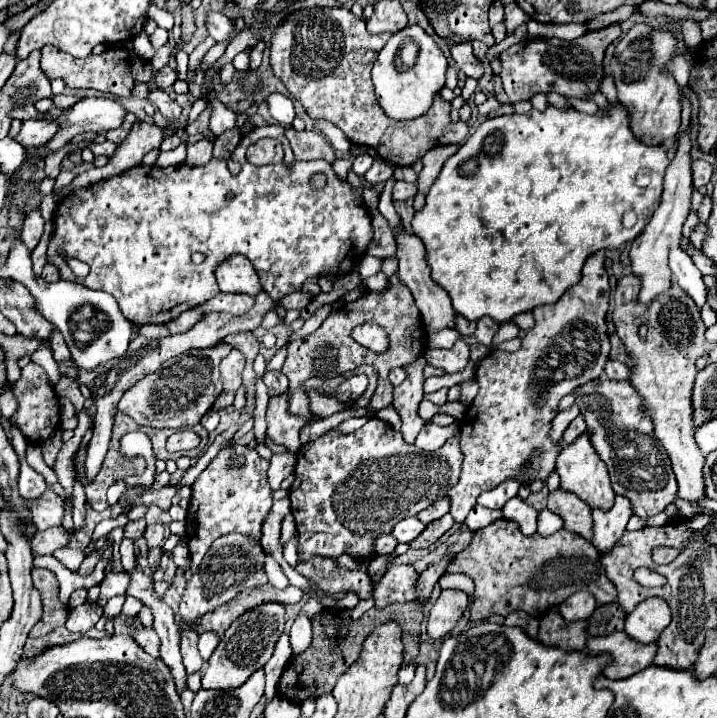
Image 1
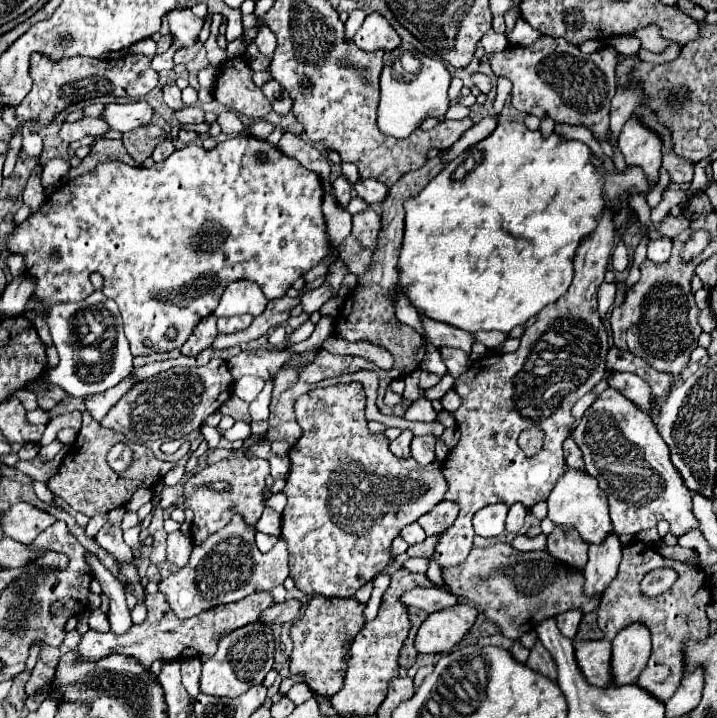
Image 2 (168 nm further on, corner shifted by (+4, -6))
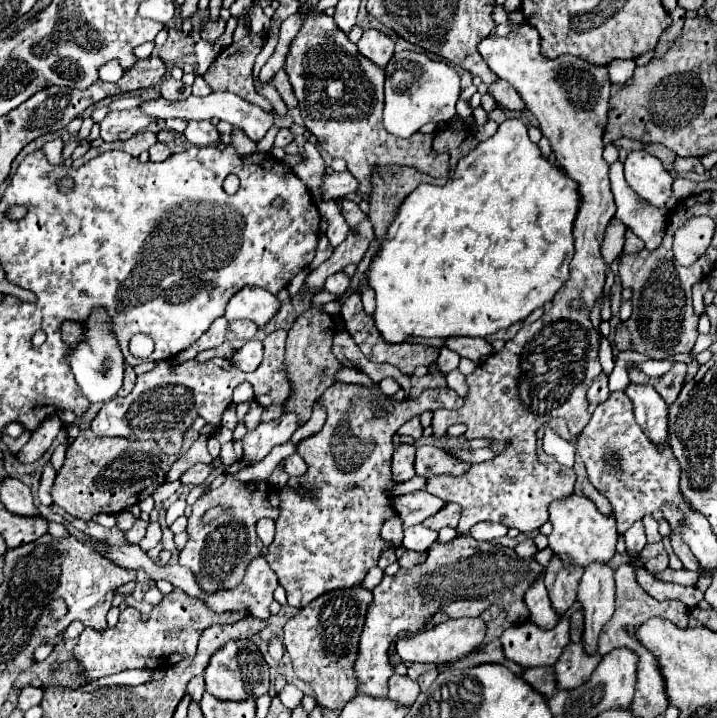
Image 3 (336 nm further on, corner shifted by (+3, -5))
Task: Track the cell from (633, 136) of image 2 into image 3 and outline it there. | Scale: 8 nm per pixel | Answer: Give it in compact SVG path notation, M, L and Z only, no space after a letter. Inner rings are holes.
M632 151L626 157L624 173L628 185L646 201L662 207L672 191L672 175L664 169L662 161L646 151Z

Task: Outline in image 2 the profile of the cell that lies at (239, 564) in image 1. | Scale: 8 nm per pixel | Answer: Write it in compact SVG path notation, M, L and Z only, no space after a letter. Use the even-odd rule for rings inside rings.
M233 516L225 528L193 548L185 568L159 582L159 592L165 594L169 606L179 618L191 618L203 610L237 602L253 592L269 592L273 586L283 584L287 574L287 542L279 538L273 552L261 554L255 546L253 528L247 526L241 516Z

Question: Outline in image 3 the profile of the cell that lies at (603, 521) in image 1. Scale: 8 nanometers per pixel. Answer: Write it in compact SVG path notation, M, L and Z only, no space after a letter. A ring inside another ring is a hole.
M590 563L578 587L578 603L584 611L582 645L586 653L598 651L598 637L614 613L614 571L604 563Z

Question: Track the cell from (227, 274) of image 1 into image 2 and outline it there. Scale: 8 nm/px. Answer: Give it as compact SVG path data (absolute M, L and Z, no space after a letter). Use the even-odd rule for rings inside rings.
M235 280L225 288L221 302L215 310L215 316L235 316L235 314L259 316L265 310L265 304L267 298L259 290L259 286L255 286L255 282Z

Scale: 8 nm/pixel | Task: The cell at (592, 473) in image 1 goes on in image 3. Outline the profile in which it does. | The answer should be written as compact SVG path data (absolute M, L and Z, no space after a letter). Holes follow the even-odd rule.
M572 495L558 499L550 505L552 533L548 535L548 547L562 559L564 565L588 567L594 561L608 563L616 553L616 521L614 517L602 515L588 497Z

